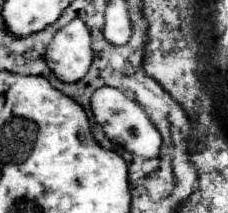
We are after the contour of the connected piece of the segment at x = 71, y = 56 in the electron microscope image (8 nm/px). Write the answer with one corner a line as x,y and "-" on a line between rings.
81,18
71,20
53,36
45,60
51,72
67,84
79,82
87,74
93,62
93,48
91,34

